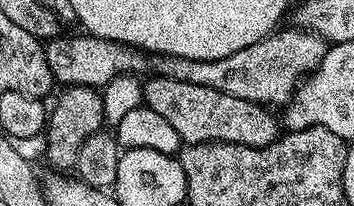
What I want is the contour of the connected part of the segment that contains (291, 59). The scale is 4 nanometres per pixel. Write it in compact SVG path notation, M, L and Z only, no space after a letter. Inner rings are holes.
M290 27L283 31L277 30L268 35L267 38L254 45L246 46L229 57L215 58L214 61L194 61L193 59L174 58L172 56L152 56L141 51L139 48L129 47L125 43L110 41L106 38L98 38L96 35L87 33L80 34L80 37L66 37L60 35L49 40L45 44L45 55L47 65L52 73L53 80L61 86L83 86L102 89L115 82L119 77L127 75L140 75L142 71L154 68L154 71L162 76L168 76L174 80L188 81L194 85L204 85L210 89L217 89L222 93L229 93L232 97L239 97L242 100L264 105L267 99L274 99L274 107L286 105L292 99L292 92L299 84L301 75L314 71L325 56L328 45L320 36L301 28Z

